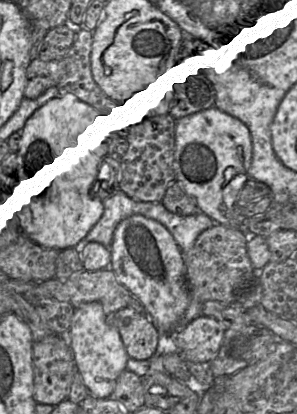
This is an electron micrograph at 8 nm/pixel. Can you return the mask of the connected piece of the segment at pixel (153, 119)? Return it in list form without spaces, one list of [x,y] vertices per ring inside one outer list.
[[[171,113],[149,116],[131,123],[129,147],[122,156],[119,189],[141,202],[161,202],[168,187],[176,180],[174,169],[176,119]]]

